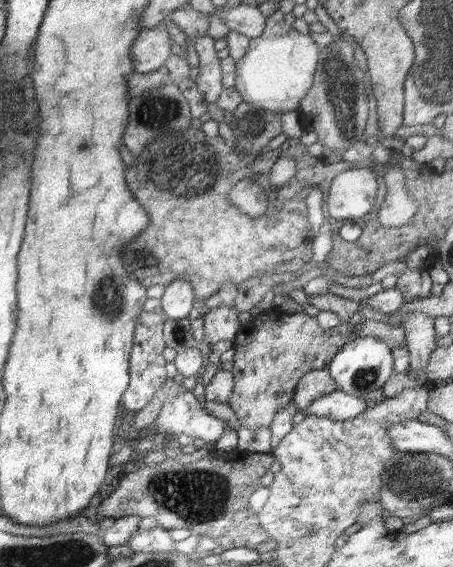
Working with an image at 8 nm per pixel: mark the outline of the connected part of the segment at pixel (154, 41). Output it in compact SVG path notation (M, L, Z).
M163 25L142 29L133 42L133 69L138 73L153 73L169 61L174 49L174 41Z

